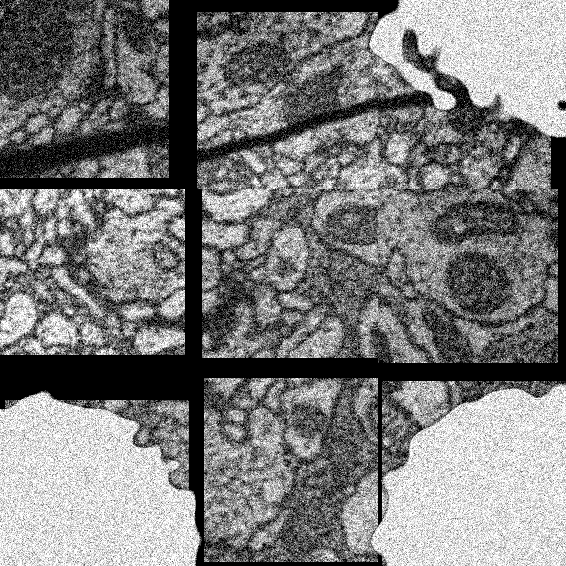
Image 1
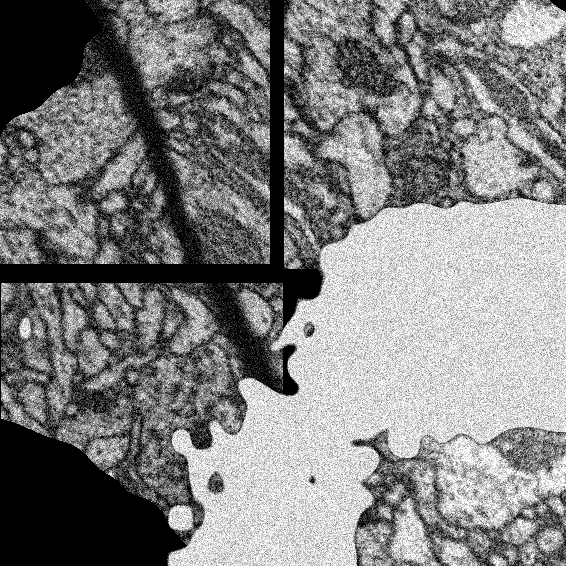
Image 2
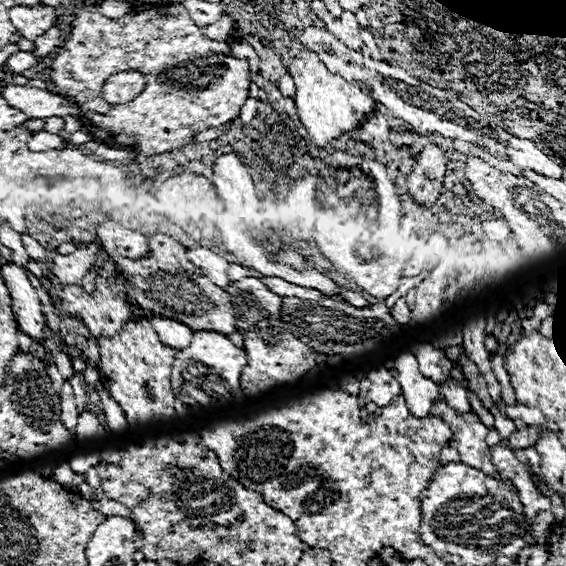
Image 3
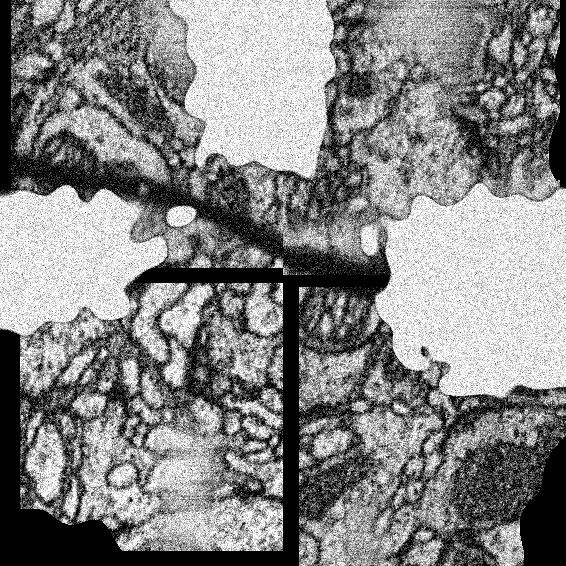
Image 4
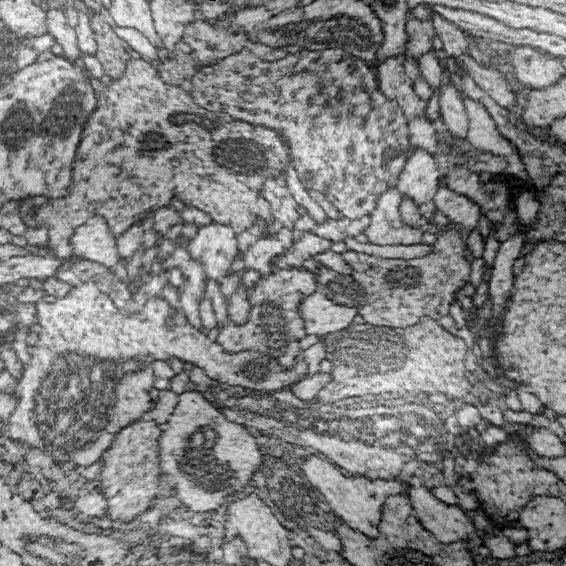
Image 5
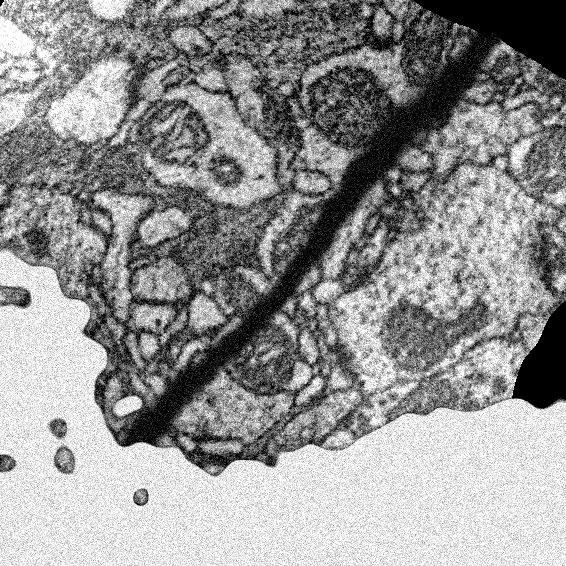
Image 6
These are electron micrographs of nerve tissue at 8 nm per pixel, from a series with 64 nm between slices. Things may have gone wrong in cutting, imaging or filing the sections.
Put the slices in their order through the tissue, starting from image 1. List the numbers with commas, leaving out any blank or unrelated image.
1, 4, 6, 3, 2, 5

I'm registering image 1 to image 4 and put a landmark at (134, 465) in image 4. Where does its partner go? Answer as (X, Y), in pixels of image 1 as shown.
(30, 348)

